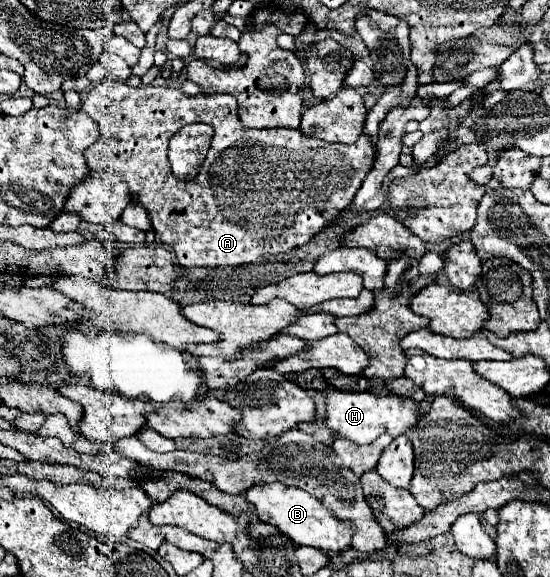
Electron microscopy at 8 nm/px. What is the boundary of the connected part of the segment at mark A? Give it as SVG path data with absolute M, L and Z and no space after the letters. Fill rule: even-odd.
M103 79L99 81L89 93L87 93L87 99L83 101L81 109L79 111L85 111L91 119L95 119L101 127L101 137L95 145L91 145L87 151L85 151L85 159L87 159L87 165L89 169L97 171L97 169L111 169L111 171L117 171L127 187L129 187L129 197L133 203L141 203L151 219L151 227L153 227L153 233L155 233L155 241L159 243L165 243L169 247L173 247L175 255L177 255L177 261L179 265L183 267L225 267L225 265L245 265L245 263L255 263L263 257L269 257L269 255L279 255L279 253L289 253L291 249L297 249L297 247L303 247L313 235L317 235L323 227L327 227L333 217L337 217L341 211L345 211L351 201L355 199L355 193L359 191L365 175L369 173L371 165L373 165L373 155L375 155L375 149L373 149L373 143L369 143L369 135L361 135L353 145L345 145L345 143L327 143L327 141L321 141L321 139L315 139L315 137L305 137L301 135L297 129L249 129L245 125L241 125L239 117L237 117L237 101L235 97L231 95L185 95L181 89L169 89L169 87L151 87L151 85L141 85L141 87L129 87L125 81L119 81L119 79ZM195 122L209 123L213 129L215 129L215 135L213 135L213 143L211 143L211 149L207 153L207 159L203 161L201 169L199 169L199 175L193 179L193 181L179 181L173 177L171 169L169 169L169 161L167 161L167 145L169 145L169 139L187 124ZM321 213L331 213L329 219L321 219Z

